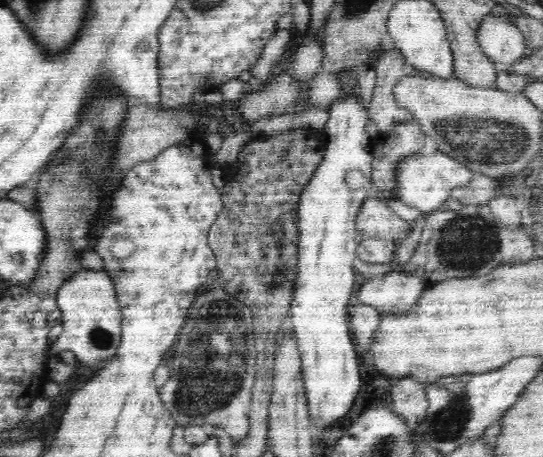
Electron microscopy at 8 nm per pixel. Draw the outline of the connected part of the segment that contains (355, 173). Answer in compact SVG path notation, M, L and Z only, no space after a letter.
M341 69L335 76L343 84L343 97L339 97L328 108L329 117L323 130L326 137L324 155L315 173L301 192L298 209L298 263L296 287L293 288L293 302L290 306L289 325L295 332L297 348L301 352L302 379L308 399L310 418L317 429L323 431L333 427L341 417L345 417L362 386L359 373L359 359L351 343L349 300L353 295L355 274L353 265L356 261L358 244L355 229L357 214L373 188L372 148L373 138L365 130L370 119L367 108L361 104L359 85L356 80L357 69Z

